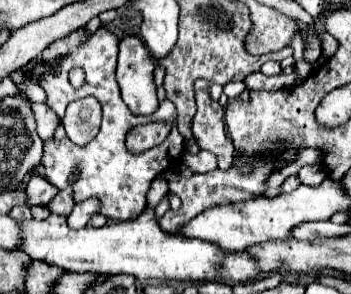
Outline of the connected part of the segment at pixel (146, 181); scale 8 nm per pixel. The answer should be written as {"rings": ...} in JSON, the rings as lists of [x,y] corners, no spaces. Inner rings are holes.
{"rings":[[[101,26],[93,36],[85,36],[83,30],[77,30],[77,32],[73,32],[71,36],[77,38],[77,42],[75,42],[73,48],[69,48],[69,50],[63,52],[63,50],[59,50],[61,44],[59,44],[59,40],[57,40],[55,44],[51,44],[51,46],[37,58],[37,60],[47,60],[47,62],[51,62],[51,60],[63,56],[63,62],[59,64],[59,68],[55,68],[55,72],[47,74],[47,78],[41,82],[41,86],[43,86],[45,92],[47,92],[47,106],[53,108],[59,118],[63,118],[63,116],[65,116],[65,108],[67,108],[69,102],[79,100],[79,98],[85,98],[87,94],[89,94],[89,96],[95,96],[95,98],[99,100],[101,108],[103,108],[101,130],[99,130],[99,134],[97,134],[89,144],[77,146],[77,144],[73,144],[73,142],[67,138],[63,124],[59,124],[59,128],[57,128],[57,132],[55,132],[55,138],[45,142],[43,160],[41,160],[41,164],[33,170],[33,174],[43,174],[43,176],[45,176],[51,184],[55,184],[59,190],[71,186],[77,202],[83,202],[83,200],[87,200],[87,198],[91,198],[91,196],[97,196],[97,198],[101,200],[101,210],[99,210],[99,212],[101,212],[103,216],[107,216],[107,218],[113,218],[113,220],[131,220],[131,218],[139,216],[139,214],[145,210],[145,194],[147,194],[147,190],[149,190],[153,178],[157,178],[157,176],[159,176],[161,172],[165,172],[167,168],[175,168],[175,166],[181,162],[181,156],[183,156],[183,150],[185,150],[185,148],[183,148],[183,136],[179,134],[177,124],[175,124],[175,122],[177,122],[177,108],[175,108],[172,102],[166,99],[160,102],[159,108],[149,116],[135,116],[135,114],[131,114],[129,108],[125,106],[125,102],[121,100],[119,82],[117,82],[117,78],[115,78],[117,44],[119,44],[117,36],[111,34],[111,32],[109,32],[107,28],[103,28],[103,26]],[[71,68],[83,68],[83,70],[85,70],[85,86],[83,86],[81,90],[73,90],[71,84],[69,84],[67,74],[69,74]],[[147,122],[173,122],[173,124],[171,124],[173,128],[171,128],[169,136],[167,136],[161,144],[149,148],[149,150],[143,152],[143,154],[129,154],[127,148],[125,148],[125,134],[127,134],[133,126],[147,124]],[[73,172],[77,172],[77,180],[75,180],[75,182],[69,182],[69,178],[73,176]]]}

